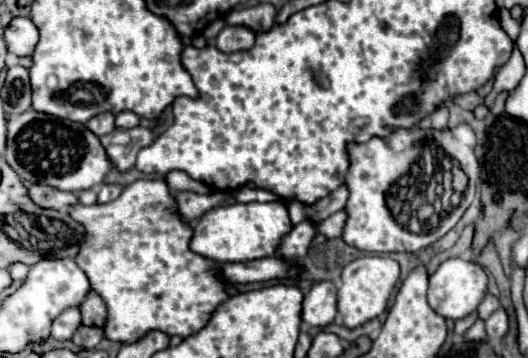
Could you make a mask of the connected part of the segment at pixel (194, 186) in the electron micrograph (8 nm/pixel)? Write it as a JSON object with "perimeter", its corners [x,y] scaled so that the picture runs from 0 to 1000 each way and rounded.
{"perimeter":[[[345,478],[314,483],[311,506],[322,522],[322,534],[367,534],[367,539],[394,539],[398,534],[398,522],[390,511],[364,500],[352,483],[345,483]]]}

